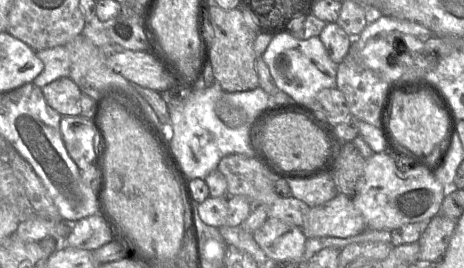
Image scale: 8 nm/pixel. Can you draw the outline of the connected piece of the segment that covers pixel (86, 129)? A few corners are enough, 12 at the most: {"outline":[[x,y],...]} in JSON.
{"outline":[[62,116],[60,132],[80,170],[94,159],[94,117]]}

